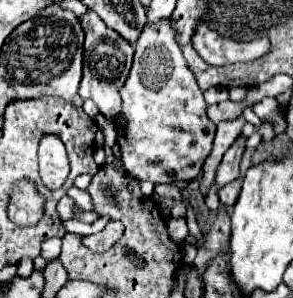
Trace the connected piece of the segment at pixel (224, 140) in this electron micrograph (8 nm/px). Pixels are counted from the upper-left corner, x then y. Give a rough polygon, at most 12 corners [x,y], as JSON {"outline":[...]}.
{"outline":[[244,118],[220,122],[214,148],[202,168],[202,194],[212,176],[224,152],[242,132]]}

